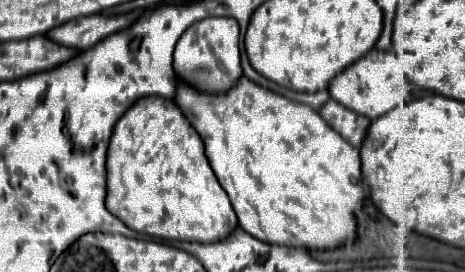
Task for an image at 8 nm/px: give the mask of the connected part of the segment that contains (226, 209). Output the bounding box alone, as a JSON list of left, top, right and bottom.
[107,97,237,243]

